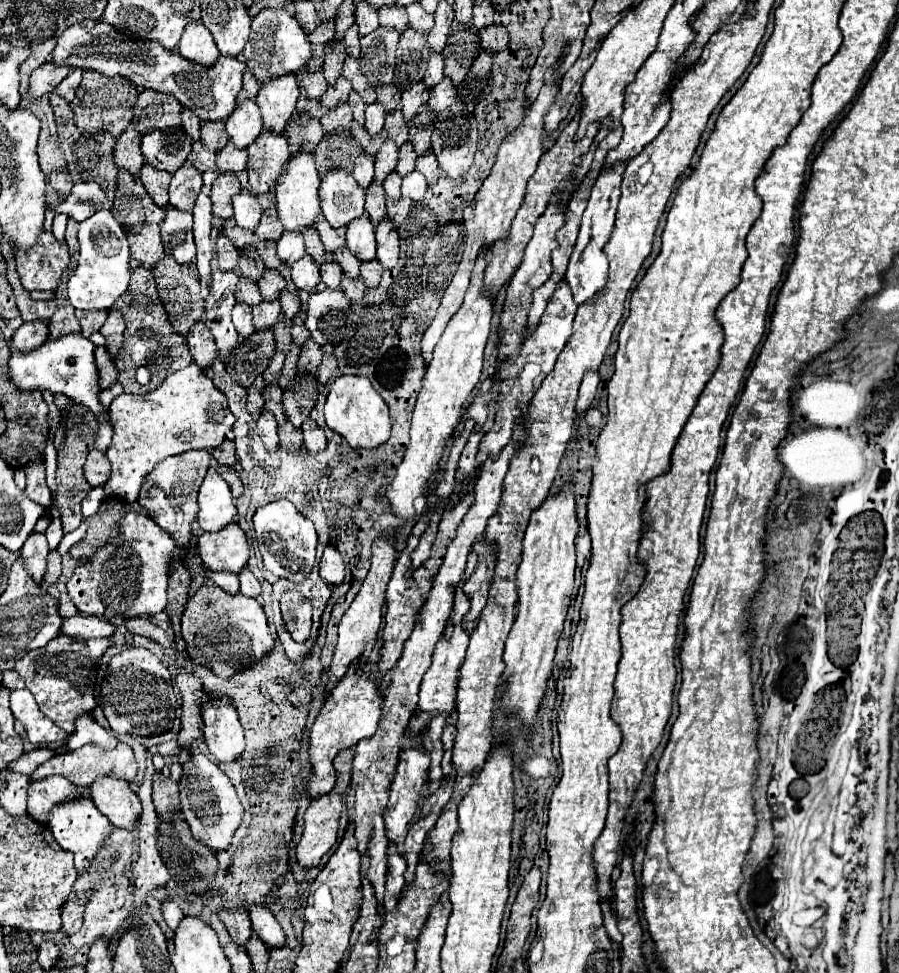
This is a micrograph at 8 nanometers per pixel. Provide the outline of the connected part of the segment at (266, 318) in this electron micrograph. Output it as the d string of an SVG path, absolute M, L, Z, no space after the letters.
M263 301L259 307L253 307L253 325L257 331L273 327L281 317L281 307L279 301Z

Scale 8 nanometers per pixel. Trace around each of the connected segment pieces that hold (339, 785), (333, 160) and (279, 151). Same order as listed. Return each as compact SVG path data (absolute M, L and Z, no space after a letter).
M337 779L335 787L329 793L313 799L305 811L305 831L297 845L297 859L303 867L319 865L321 857L335 845L343 797L347 795L349 785L351 779Z
M349 131L325 133L315 149L315 165L319 177L323 179L333 169L351 167L353 161L363 153L363 149L351 139Z
M263 131L261 137L251 147L247 147L247 153L249 153L249 161L247 161L245 171L247 171L247 177L249 177L251 193L253 195L263 195L263 193L271 191L271 187L285 173L287 159L289 159L289 145L287 145L283 135L267 135L267 131Z

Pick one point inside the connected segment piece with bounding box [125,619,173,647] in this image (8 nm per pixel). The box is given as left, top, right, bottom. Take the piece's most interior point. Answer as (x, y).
(144, 627)

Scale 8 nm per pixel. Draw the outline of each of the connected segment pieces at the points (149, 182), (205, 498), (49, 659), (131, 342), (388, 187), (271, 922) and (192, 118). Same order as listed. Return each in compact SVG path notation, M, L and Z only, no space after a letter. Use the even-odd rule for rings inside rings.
M143 165L139 171L139 179L143 181L149 197L153 199L155 205L159 207L167 207L169 199L167 199L167 187L171 181L171 175L167 171L159 171L151 165Z
M211 467L199 489L199 515L197 523L203 531L215 533L235 521L237 509L233 505L231 489L221 475Z
M57 635L45 647L27 651L27 655L15 665L15 671L25 679L25 685L33 693L41 713L61 729L71 733L75 729L75 719L83 713L91 713L91 709L95 707L93 683L97 665L99 657L109 645L109 639L75 641L67 635Z
M147 267L131 269L131 281L129 281L127 291L115 301L115 305L109 311L119 311L127 325L127 329L123 333L123 345L113 359L115 367L119 369L119 383L123 383L125 393L135 393L135 395L149 393L149 391L157 389L167 375L171 375L177 369L187 367L193 361L191 353L187 351L185 337L175 333L167 319L167 311L159 299L159 291L157 291L151 269L147 269ZM141 365L147 367L151 373L151 381L145 387L139 385L135 379L135 369Z
M393 171L391 175L387 175L387 179L385 179L385 183L383 183L383 189L385 189L387 197L391 197L391 199L397 201L397 199L401 199L399 187L401 187L401 179L399 179L399 175Z
M251 907L249 917L251 917L251 923L253 923L255 935L259 935L259 939L269 949L281 949L281 947L285 947L285 933L283 933L281 925L275 921L275 917L271 915L269 909Z
M183 107L183 111L181 111L181 121L183 121L181 125L183 125L185 133L191 135L193 139L199 139L199 125L201 125L201 121L199 121L199 117L197 117L191 109Z

